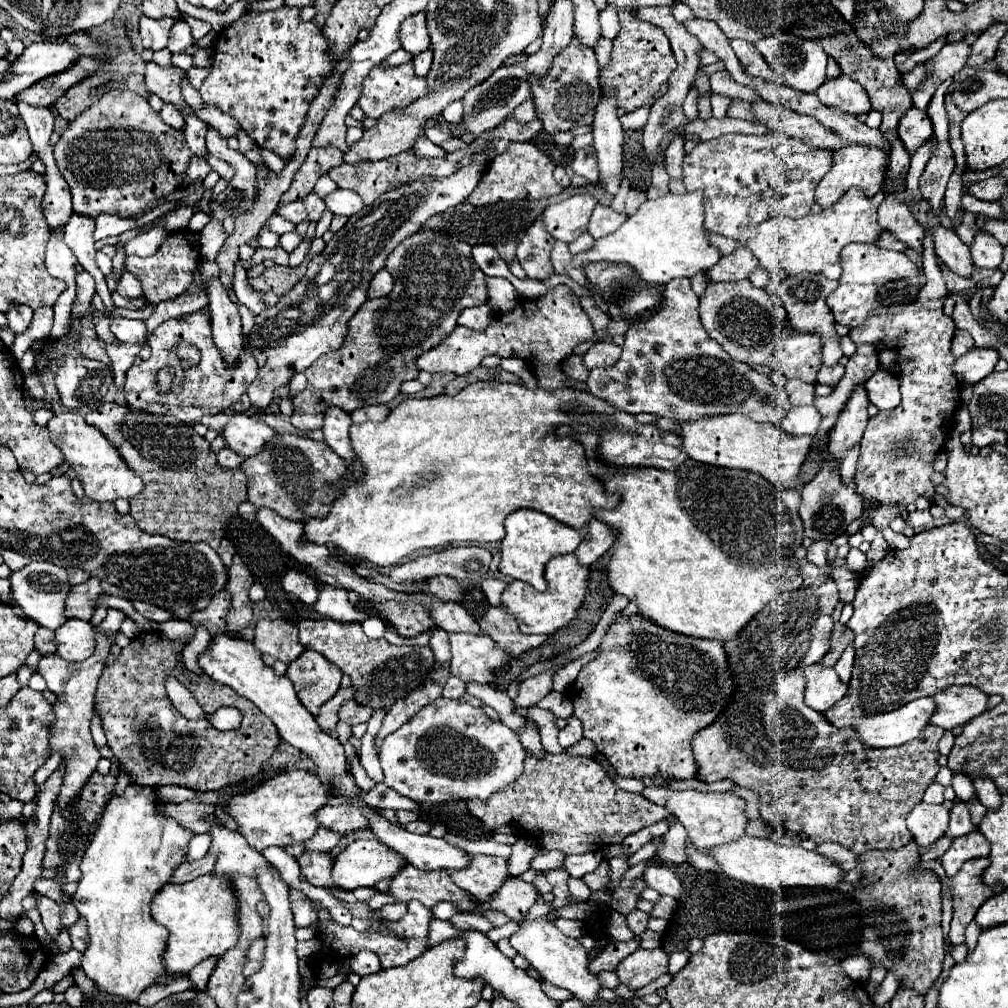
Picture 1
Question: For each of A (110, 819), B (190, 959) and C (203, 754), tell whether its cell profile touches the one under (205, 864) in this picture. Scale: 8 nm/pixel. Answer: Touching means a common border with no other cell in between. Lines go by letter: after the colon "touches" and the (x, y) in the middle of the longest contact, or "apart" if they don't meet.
A: touches (173, 871)
B: touches (188, 880)
C: apart

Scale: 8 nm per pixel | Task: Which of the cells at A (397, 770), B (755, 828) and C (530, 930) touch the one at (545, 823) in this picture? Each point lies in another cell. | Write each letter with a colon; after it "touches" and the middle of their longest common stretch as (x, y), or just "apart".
A: touches (505, 785)
B: apart
C: apart

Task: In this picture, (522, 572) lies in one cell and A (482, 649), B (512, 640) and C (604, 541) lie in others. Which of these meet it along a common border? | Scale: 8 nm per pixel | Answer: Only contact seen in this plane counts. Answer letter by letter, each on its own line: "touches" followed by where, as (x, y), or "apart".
A: apart
B: apart
C: touches (582, 538)

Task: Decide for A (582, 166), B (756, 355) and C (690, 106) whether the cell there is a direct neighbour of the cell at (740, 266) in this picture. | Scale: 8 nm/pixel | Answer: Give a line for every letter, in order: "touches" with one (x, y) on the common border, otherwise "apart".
A: apart
B: touches (728, 280)
C: apart

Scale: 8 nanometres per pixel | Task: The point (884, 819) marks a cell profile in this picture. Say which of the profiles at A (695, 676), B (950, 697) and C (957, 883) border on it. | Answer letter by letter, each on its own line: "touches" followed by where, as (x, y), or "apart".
A: touches (718, 714)
B: touches (938, 725)
C: apart

